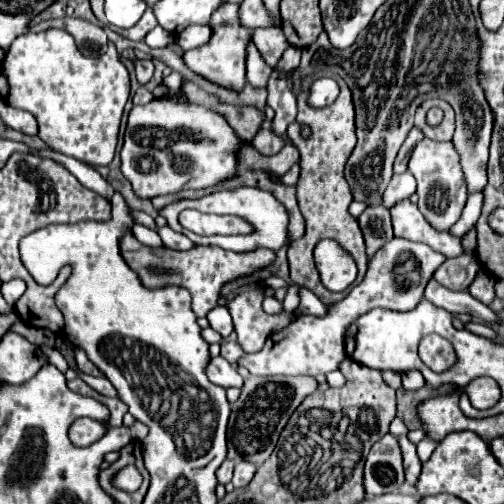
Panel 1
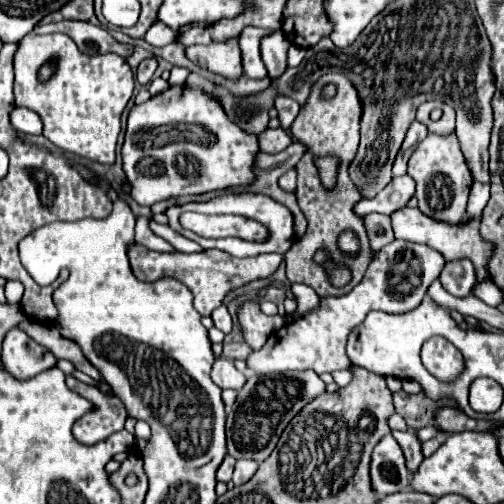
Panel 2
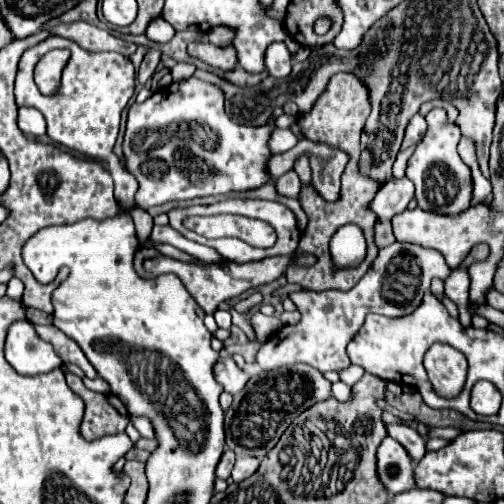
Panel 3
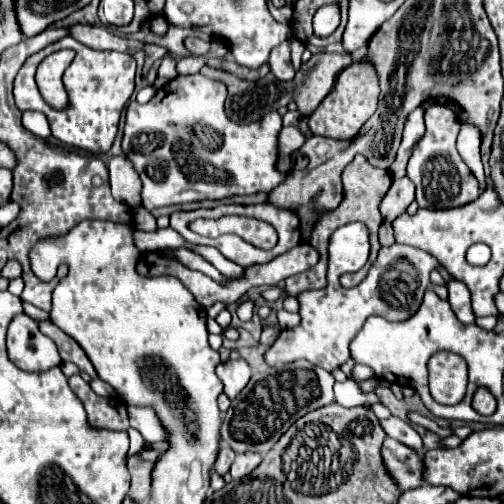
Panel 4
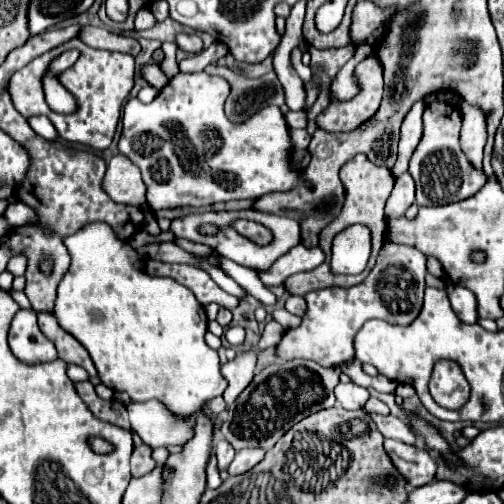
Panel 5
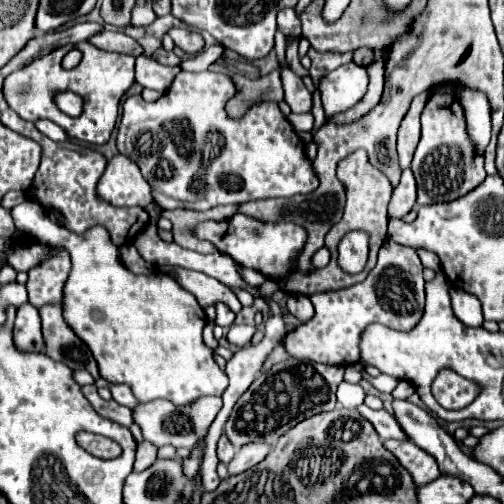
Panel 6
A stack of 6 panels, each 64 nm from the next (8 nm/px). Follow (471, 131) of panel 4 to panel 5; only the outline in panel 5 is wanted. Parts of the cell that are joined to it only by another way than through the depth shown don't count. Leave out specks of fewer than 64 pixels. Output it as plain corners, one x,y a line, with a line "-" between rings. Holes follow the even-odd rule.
462,102
460,106
462,112
462,134
460,134
460,144
464,148
464,154
476,168
482,168
482,152
488,140
488,130
486,130
486,114
480,106

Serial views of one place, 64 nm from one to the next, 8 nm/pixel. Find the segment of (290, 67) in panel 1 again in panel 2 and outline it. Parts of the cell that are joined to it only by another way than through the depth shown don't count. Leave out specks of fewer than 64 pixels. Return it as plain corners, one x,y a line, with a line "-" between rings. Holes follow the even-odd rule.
291,44
288,54
288,67
296,67
299,66
302,60
305,58
306,49
300,46
296,46
295,44

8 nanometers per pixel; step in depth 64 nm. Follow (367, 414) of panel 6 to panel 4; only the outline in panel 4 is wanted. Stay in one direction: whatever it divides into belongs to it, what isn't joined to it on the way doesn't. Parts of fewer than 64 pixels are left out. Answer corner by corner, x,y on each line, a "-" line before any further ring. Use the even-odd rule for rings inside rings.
390,416
386,420
380,420
380,426
384,428
386,436
410,446
410,448
416,448
416,450
422,450
422,438
418,436
418,432
404,420
396,418
396,416

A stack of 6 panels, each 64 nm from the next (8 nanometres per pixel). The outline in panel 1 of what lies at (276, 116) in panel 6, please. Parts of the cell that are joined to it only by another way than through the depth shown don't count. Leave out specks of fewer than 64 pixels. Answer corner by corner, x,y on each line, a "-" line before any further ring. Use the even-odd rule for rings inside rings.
154,98
150,104
130,110
120,152
122,174
142,200
180,190
202,190
236,176
242,144
244,140
220,114
190,100

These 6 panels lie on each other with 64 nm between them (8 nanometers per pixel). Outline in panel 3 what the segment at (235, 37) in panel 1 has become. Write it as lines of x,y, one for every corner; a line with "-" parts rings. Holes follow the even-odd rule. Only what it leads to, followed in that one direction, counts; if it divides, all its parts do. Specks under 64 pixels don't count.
190,42
188,44
188,54
194,58
204,60
206,64
220,68
220,70
232,70
236,66
236,52
232,46
214,46
210,42

